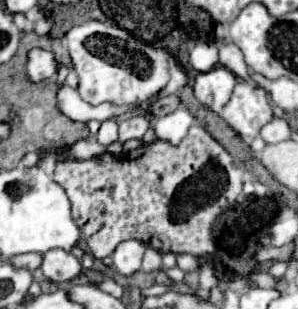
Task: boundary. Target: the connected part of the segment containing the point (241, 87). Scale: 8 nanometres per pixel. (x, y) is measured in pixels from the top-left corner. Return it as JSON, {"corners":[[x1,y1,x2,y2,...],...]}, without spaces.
{"corners":[[237,82,231,100,225,104,225,108,219,112,219,116,245,140,251,140,259,134,259,130,273,118,273,110,271,110,271,102,267,98,267,92,253,84,253,82]]}

